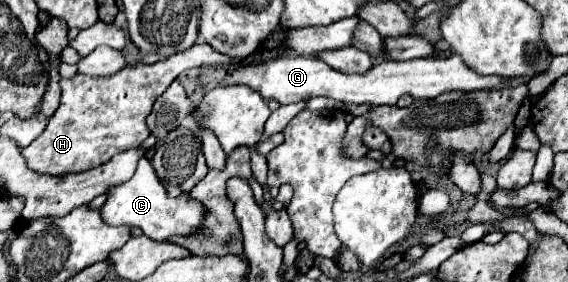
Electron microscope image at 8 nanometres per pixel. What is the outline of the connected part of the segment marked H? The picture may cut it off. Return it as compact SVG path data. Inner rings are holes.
M195 43L185 53L175 53L153 65L127 65L111 77L89 77L79 73L71 79L61 79L63 93L59 109L49 119L45 131L23 149L27 165L37 173L49 175L81 173L103 165L119 151L137 147L149 137L145 119L151 113L155 99L179 73L195 67L219 67L227 63L231 63L231 57L217 53L211 45Z

